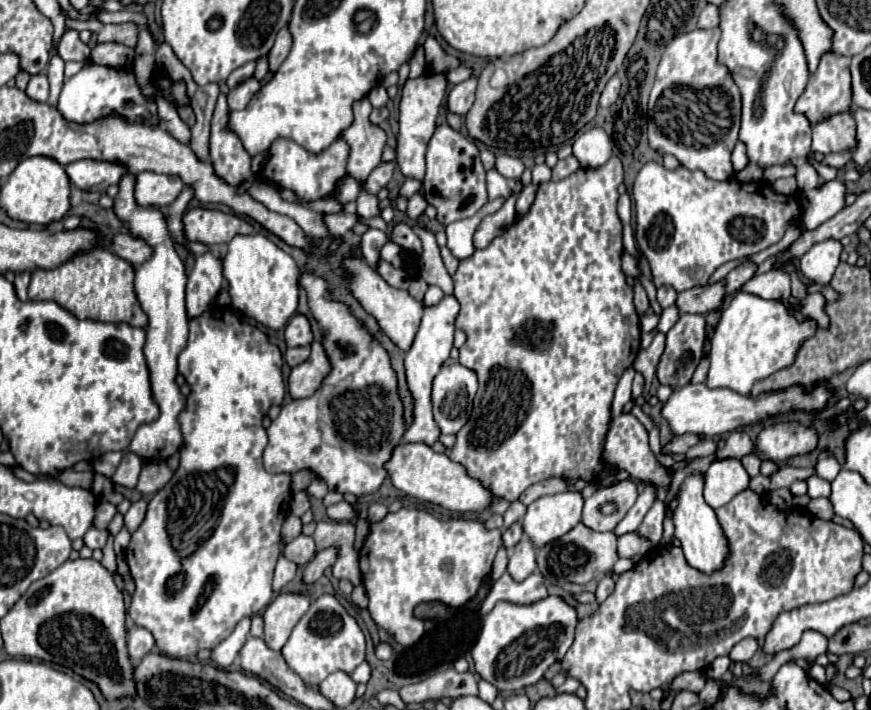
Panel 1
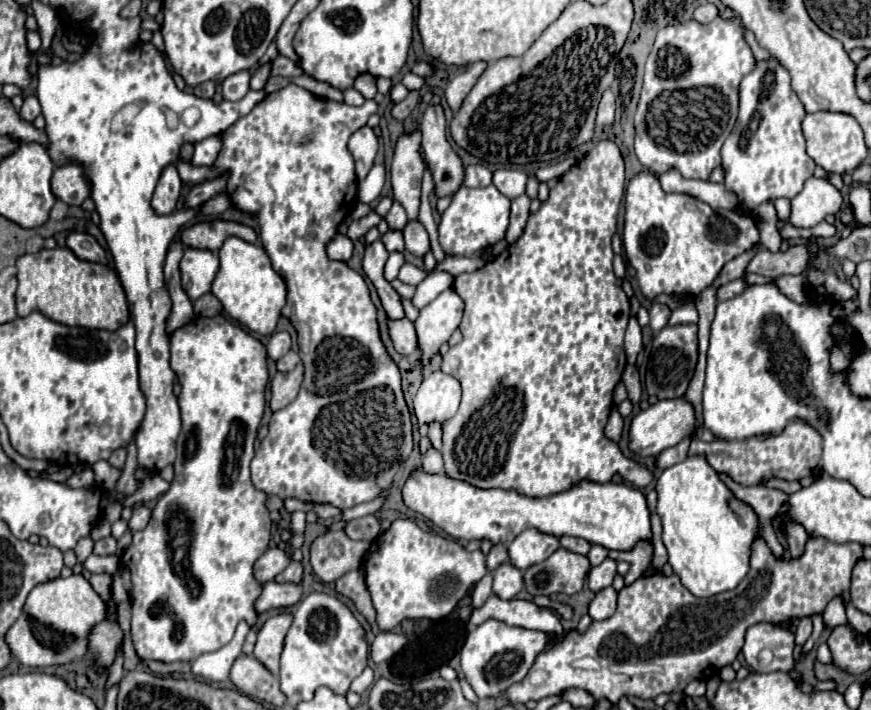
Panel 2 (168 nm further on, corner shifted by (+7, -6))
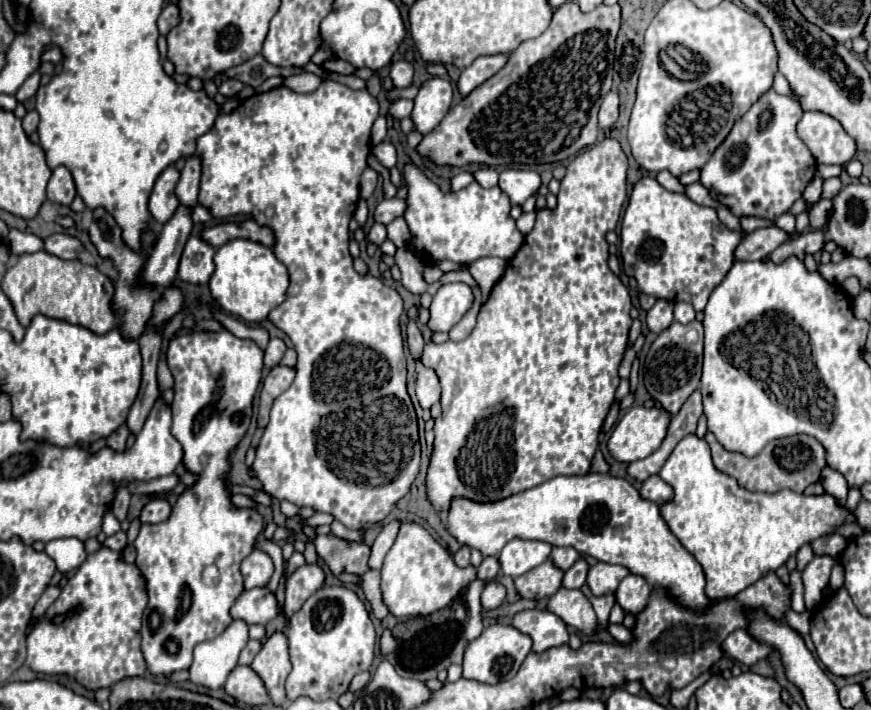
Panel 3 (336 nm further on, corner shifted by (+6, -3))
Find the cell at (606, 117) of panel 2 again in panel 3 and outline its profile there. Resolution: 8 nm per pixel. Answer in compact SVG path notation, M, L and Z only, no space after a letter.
M610 91L604 97L602 105L600 105L598 125L600 125L600 129L608 129L608 127L612 127L616 123L616 119L618 119L618 93Z

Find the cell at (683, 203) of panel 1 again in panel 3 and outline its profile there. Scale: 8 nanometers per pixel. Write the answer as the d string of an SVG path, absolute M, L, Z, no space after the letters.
M642 177L634 185L628 207L625 208L622 216L622 225L620 225L620 253L622 253L624 273L638 281L638 287L642 293L652 295L656 299L672 301L672 303L686 301L694 305L696 311L704 309L708 301L708 293L712 293L712 289L716 287L716 281L724 277L724 269L732 265L734 249L738 247L740 241L742 241L742 235L726 229L716 217L716 211L712 207L696 205L684 193L666 191L652 177Z

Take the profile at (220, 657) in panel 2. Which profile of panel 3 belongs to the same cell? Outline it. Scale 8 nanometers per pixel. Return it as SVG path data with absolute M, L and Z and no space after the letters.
M234 621L224 633L214 639L202 641L194 649L194 663L190 667L190 681L208 689L220 689L238 665L240 651L248 643L248 625Z

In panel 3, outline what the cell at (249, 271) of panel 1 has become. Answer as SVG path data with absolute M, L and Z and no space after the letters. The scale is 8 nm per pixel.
M232 239L224 243L214 255L216 271L210 277L210 291L216 303L234 317L244 321L262 321L268 313L286 299L288 271L274 257L272 249L250 239Z

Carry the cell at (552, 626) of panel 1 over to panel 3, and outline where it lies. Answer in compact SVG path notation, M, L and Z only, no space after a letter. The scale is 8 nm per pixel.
M496 623L490 625L488 629L482 631L482 635L478 639L474 639L466 653L464 653L464 677L468 679L476 679L480 683L500 683L500 681L508 681L512 679L522 661L526 659L526 655L532 649L532 639L524 633L520 633L516 627L512 625L504 625L504 623Z

